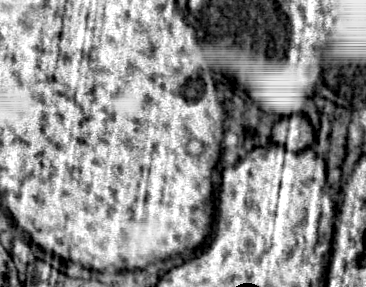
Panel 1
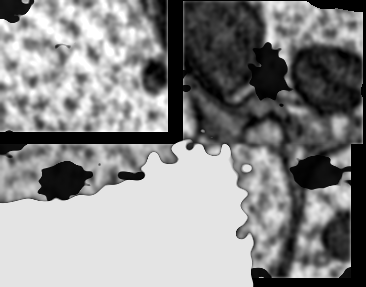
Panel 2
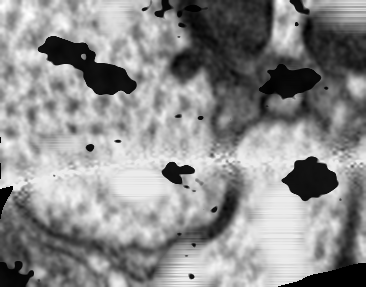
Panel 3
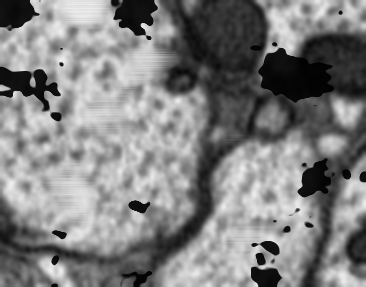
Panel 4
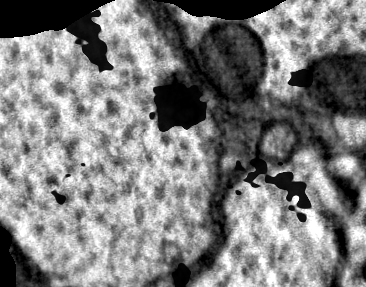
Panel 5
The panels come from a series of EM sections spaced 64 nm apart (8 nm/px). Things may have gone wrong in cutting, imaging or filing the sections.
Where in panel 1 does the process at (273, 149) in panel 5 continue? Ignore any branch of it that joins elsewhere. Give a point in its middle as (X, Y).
(293, 133)

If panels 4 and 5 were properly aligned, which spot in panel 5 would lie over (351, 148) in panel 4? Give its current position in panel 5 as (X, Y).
(359, 169)

